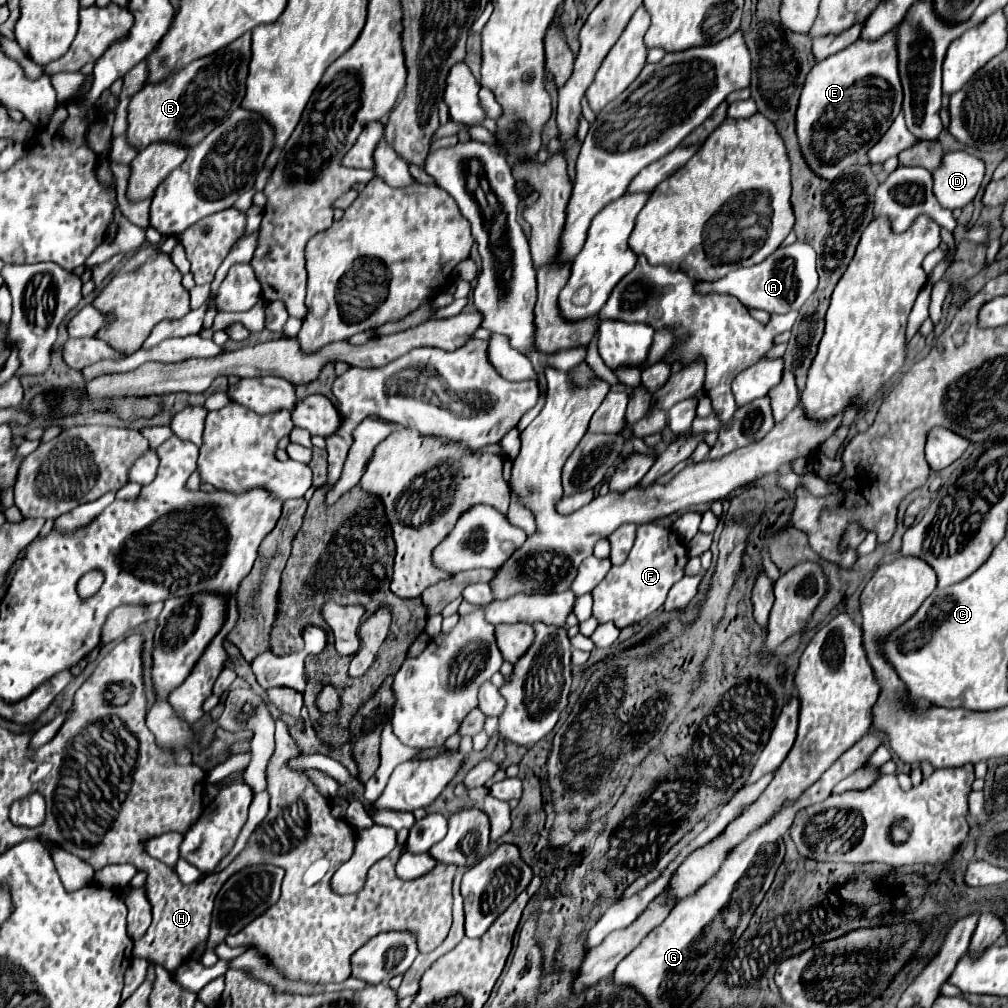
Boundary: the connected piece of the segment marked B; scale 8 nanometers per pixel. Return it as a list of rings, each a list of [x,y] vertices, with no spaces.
[[[243,34],[237,42],[225,46],[209,58],[199,58],[157,86],[145,84],[127,108],[127,142],[135,150],[143,150],[155,142],[173,142],[183,148],[197,146],[211,130],[215,130],[245,96],[247,66],[251,60],[251,34]]]

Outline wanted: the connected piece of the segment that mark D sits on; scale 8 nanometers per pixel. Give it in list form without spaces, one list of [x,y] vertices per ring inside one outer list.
[[[963,150],[947,152],[941,164],[931,172],[933,192],[943,208],[955,210],[967,206],[981,188],[985,164]]]

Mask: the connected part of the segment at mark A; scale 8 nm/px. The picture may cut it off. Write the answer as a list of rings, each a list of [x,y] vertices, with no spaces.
[[[793,242],[789,246],[779,246],[769,258],[765,258],[755,266],[733,270],[725,278],[715,282],[697,282],[695,290],[701,294],[703,292],[733,294],[735,298],[741,300],[743,306],[785,314],[789,310],[799,310],[805,304],[805,300],[815,292],[819,280],[815,264],[817,264],[815,250],[805,242]]]

